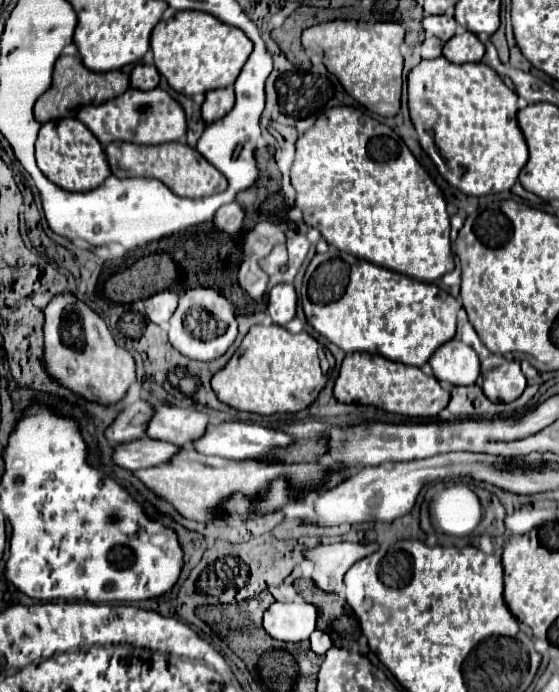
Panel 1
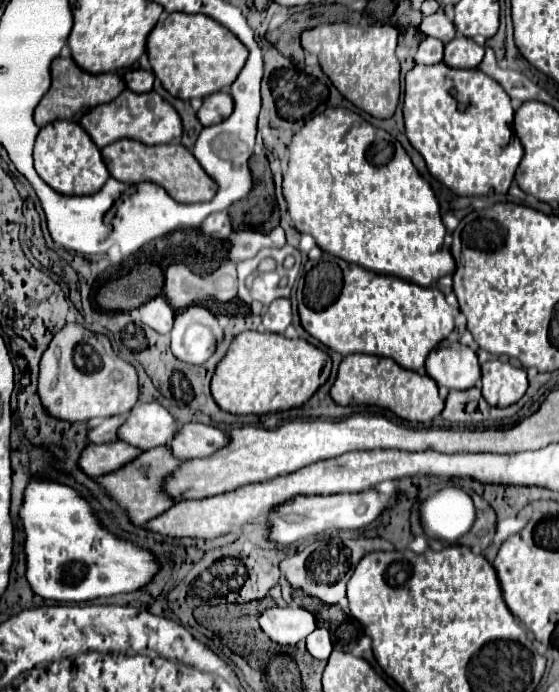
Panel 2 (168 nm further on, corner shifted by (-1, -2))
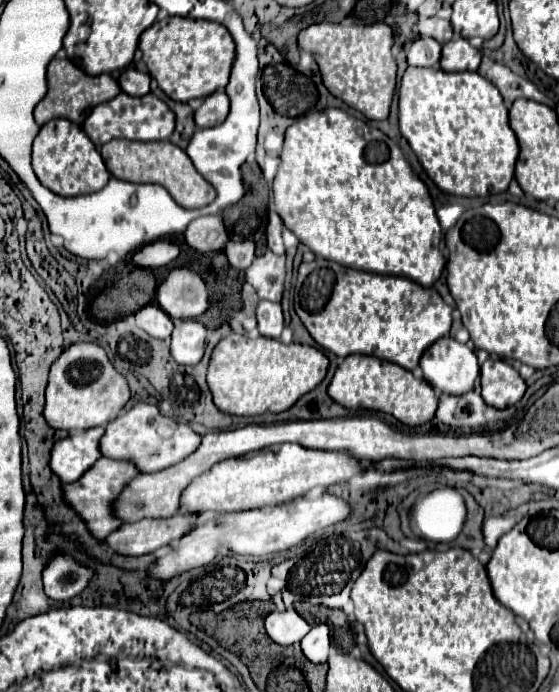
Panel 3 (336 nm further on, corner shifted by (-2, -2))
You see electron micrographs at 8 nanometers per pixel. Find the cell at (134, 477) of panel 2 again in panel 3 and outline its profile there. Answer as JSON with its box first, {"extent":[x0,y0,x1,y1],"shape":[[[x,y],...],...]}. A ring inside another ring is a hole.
{"extent":[63,458,139,538],"shape":[[[99,458],[77,482],[63,486],[65,500],[81,514],[81,518],[87,522],[91,534],[95,538],[107,538],[113,530],[121,526],[121,518],[113,514],[113,502],[119,498],[121,490],[139,474],[139,470],[131,462],[111,460],[111,458]]]}

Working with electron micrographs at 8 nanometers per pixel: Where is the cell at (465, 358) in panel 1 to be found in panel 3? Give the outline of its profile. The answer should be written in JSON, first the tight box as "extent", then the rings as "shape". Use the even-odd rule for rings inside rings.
{"extent":[419,336,479,396],"shape":[[[451,336],[437,340],[429,350],[425,350],[419,366],[425,374],[425,380],[437,392],[453,396],[473,390],[475,380],[479,378],[475,352]]]}

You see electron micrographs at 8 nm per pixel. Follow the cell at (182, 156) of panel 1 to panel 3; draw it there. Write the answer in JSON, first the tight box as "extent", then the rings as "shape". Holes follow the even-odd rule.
{"extent":[101,140,215,208],"shape":[[[111,140],[101,148],[107,170],[125,182],[143,184],[153,182],[167,188],[173,200],[183,208],[201,208],[215,200],[215,188],[195,170],[191,158],[173,142],[133,142],[133,140]]]}

